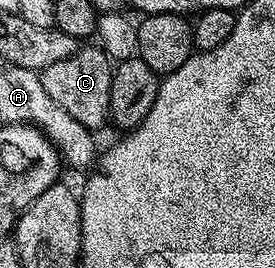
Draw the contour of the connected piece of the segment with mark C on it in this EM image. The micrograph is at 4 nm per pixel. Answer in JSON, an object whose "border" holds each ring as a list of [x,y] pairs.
{"border":[[[99,47],[93,49],[77,48],[73,57],[62,59],[58,63],[50,63],[50,67],[39,70],[42,87],[46,87],[46,95],[66,111],[66,115],[74,115],[82,127],[99,131],[110,121],[110,85],[112,83],[113,62]]]}

